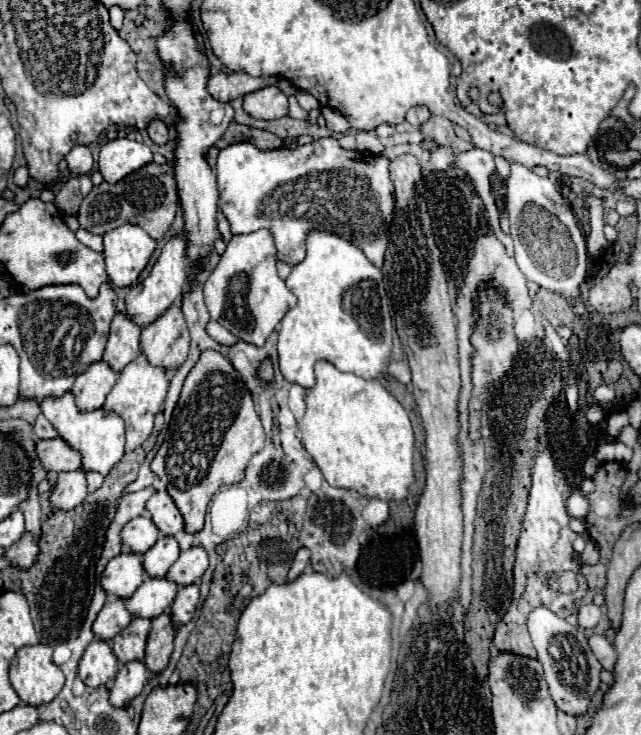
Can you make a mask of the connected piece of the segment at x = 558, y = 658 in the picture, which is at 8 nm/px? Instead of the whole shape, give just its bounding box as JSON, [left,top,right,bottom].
[528,608,602,718]

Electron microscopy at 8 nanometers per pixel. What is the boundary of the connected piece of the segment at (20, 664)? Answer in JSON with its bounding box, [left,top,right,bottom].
[10,644,64,706]

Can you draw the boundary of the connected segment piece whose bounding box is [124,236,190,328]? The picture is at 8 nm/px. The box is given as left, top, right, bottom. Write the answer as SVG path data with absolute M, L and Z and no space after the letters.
M176 236L170 238L166 242L166 246L162 248L162 254L158 258L158 262L154 264L150 276L138 284L134 284L130 288L130 292L126 294L126 308L124 314L128 316L128 320L132 320L138 326L148 326L152 322L156 322L172 304L178 304L180 297L186 290L186 268L188 268L190 260L186 256L186 238L184 236Z

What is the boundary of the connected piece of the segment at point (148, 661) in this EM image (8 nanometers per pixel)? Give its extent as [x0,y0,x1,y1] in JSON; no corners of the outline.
[144,612,174,674]

